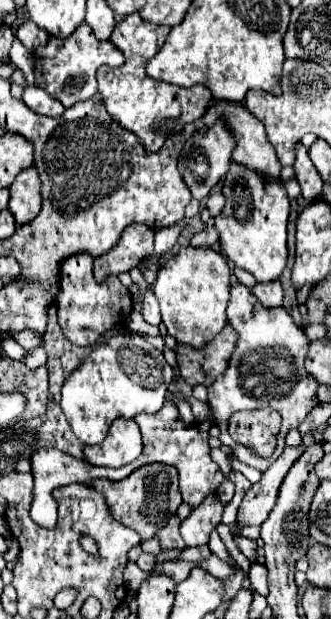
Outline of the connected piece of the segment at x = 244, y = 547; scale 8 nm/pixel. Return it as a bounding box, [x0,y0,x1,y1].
[235,535,257,563]

